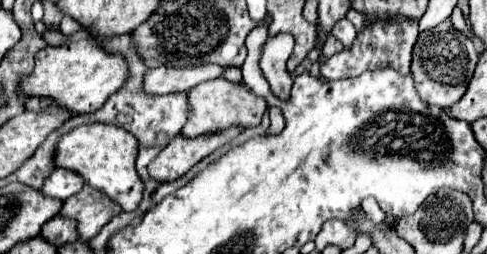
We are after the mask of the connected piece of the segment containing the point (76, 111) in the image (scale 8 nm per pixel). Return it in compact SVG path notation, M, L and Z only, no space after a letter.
M81 37L77 41L65 41L59 47L41 49L35 55L33 71L19 81L19 93L23 97L51 99L71 115L85 115L97 111L107 101L107 95L113 95L125 79L127 65L119 55L107 55L95 39Z

